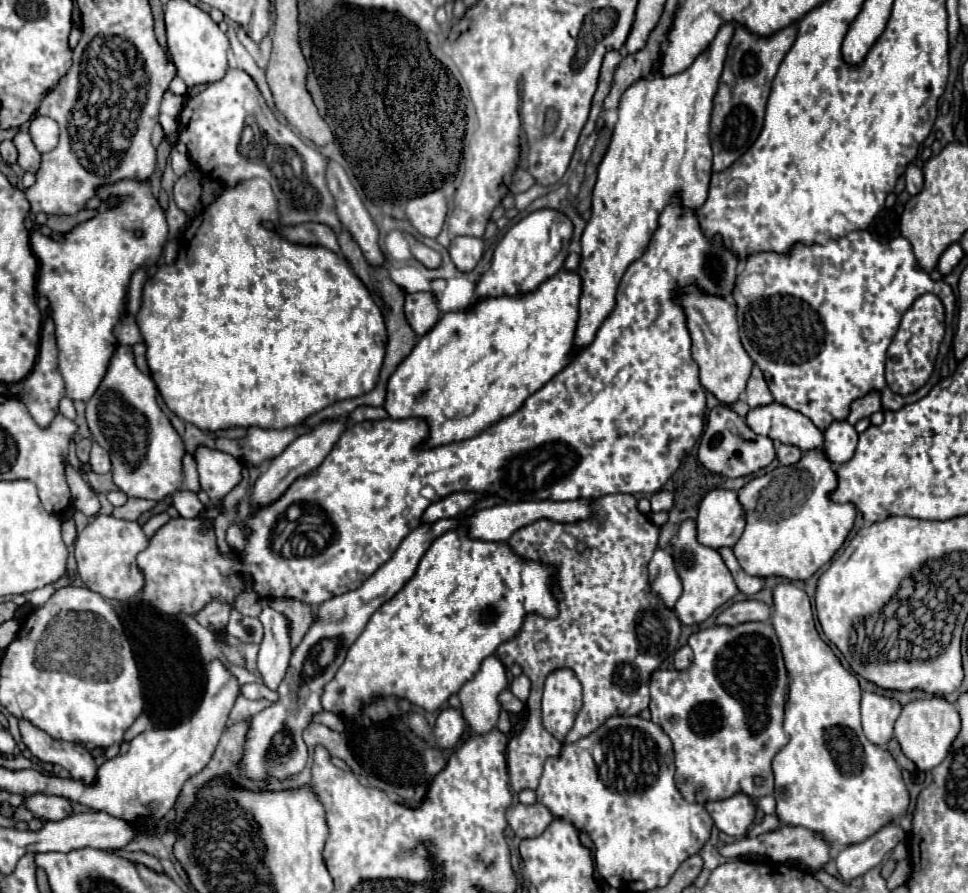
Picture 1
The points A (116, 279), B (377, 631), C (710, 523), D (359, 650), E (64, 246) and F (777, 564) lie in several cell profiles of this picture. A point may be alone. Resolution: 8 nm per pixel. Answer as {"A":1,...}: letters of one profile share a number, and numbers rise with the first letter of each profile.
{"A":1,"B":2,"C":3,"D":2,"E":1,"F":4}

